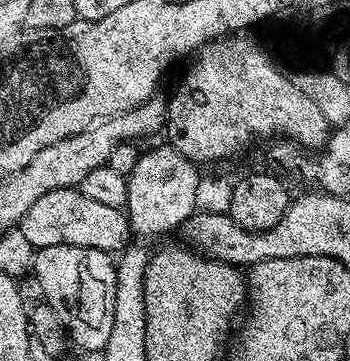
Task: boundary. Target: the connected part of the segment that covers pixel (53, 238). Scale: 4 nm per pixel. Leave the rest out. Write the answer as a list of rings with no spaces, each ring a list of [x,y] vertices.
[[[79,187],[49,191],[26,212],[18,228],[30,241],[36,251],[46,247],[69,245],[97,249],[109,255],[116,255],[129,244],[130,226],[124,209],[109,207],[90,199]]]

